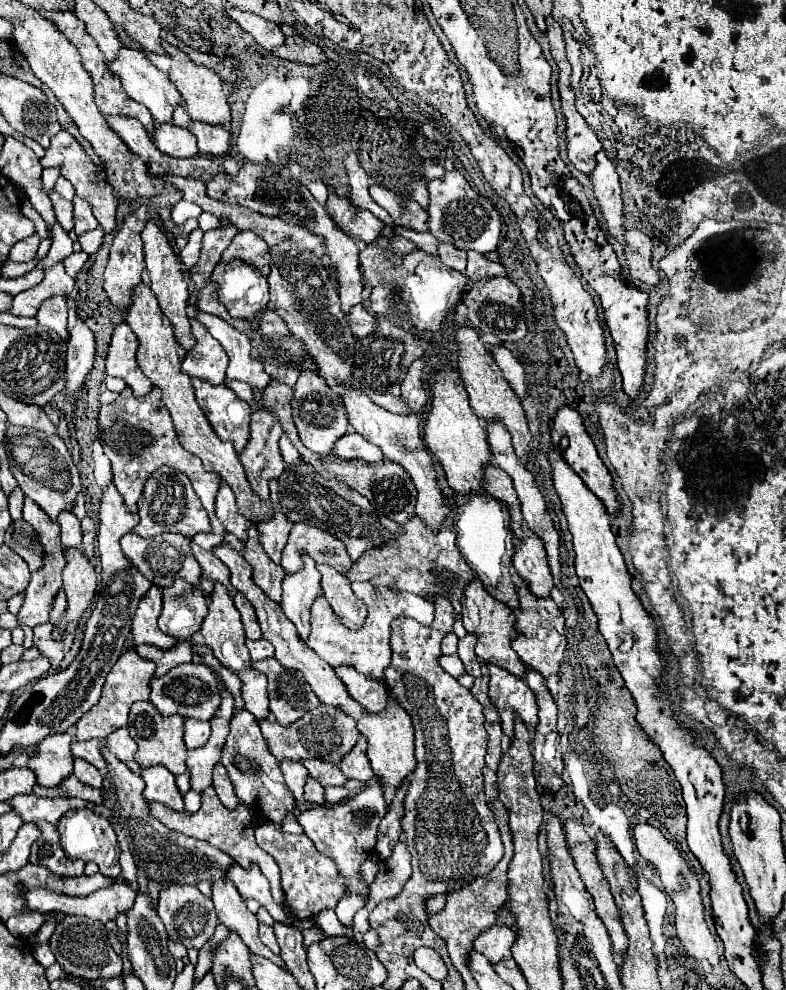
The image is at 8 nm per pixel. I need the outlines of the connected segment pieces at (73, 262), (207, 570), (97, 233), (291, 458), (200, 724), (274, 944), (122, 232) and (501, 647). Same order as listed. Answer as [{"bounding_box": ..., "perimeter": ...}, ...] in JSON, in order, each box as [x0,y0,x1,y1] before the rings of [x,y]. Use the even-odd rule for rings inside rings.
[{"bounding_box":[64,251,88,279],"perimeter":[[[80,251],[80,253],[72,253],[70,257],[66,257],[66,259],[64,259],[66,273],[68,273],[72,279],[76,279],[76,275],[78,275],[78,271],[82,269],[82,265],[86,263],[86,259],[88,259],[88,255],[86,255],[84,251]]]},{"bounding_box":[190,543,236,597],"perimeter":[[[190,543],[190,551],[192,551],[194,559],[196,559],[196,561],[200,563],[200,567],[202,567],[200,587],[204,589],[204,595],[206,595],[206,597],[210,595],[210,591],[212,591],[212,587],[214,587],[216,581],[220,581],[222,585],[226,585],[228,591],[230,591],[230,595],[236,593],[234,587],[230,585],[230,571],[226,571],[226,565],[224,565],[218,557],[214,557],[210,551],[198,547],[196,543]]]},{"bounding_box":[78,227,104,255],"perimeter":[[[98,227],[98,229],[94,229],[94,231],[88,231],[88,233],[80,235],[80,237],[78,237],[78,243],[82,245],[82,249],[84,249],[88,255],[92,255],[92,253],[96,253],[96,251],[100,249],[102,237],[104,237],[104,231]]]},{"bounding_box":[278,433,302,465],"perimeter":[[[282,433],[280,441],[278,441],[278,447],[280,447],[282,459],[284,459],[284,463],[286,463],[286,465],[300,465],[302,460],[300,453],[298,453],[298,451],[292,447],[290,439],[286,437],[286,433]]]},{"bounding_box":[184,719,210,749],"perimeter":[[[186,719],[184,723],[184,743],[188,749],[198,749],[206,745],[210,737],[210,723],[208,721],[198,721],[198,719]]]},{"bounding_box":[260,925,280,955],"perimeter":[[[260,925],[260,939],[262,939],[262,943],[264,943],[272,953],[278,955],[280,947],[278,947],[278,941],[276,941],[276,935],[274,935],[274,929],[272,929],[272,927]]]},{"bounding_box":[104,205,146,309],"perimeter":[[[142,205],[140,209],[136,209],[132,215],[128,215],[122,223],[122,227],[116,231],[114,235],[114,243],[110,247],[110,259],[104,271],[104,291],[110,297],[110,301],[120,307],[126,309],[130,305],[130,297],[132,297],[132,287],[138,285],[142,281],[142,269],[144,269],[144,253],[142,253],[142,239],[140,239],[140,231],[146,223],[146,205]]]},{"bounding_box":[460,579,526,679],"perimeter":[[[474,579],[466,587],[464,599],[460,603],[462,603],[464,627],[468,631],[476,631],[476,635],[478,635],[478,643],[476,643],[478,659],[482,659],[484,663],[498,665],[498,667],[510,671],[512,675],[516,675],[518,679],[524,679],[526,677],[526,665],[520,661],[520,657],[512,649],[512,639],[516,637],[516,629],[514,629],[516,617],[514,617],[514,611],[508,605],[504,605],[502,601],[494,599],[492,595],[488,595],[478,579]]]}]

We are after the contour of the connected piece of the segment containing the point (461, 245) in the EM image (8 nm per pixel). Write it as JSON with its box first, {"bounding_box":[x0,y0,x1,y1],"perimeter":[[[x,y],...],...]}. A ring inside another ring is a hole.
{"bounding_box":[428,169,500,251],"perimeter":[[[452,169],[446,171],[442,179],[434,179],[428,183],[428,193],[430,193],[430,217],[428,217],[428,227],[430,233],[440,241],[440,243],[450,243],[456,249],[464,251],[496,251],[500,245],[500,215],[492,207],[492,203],[476,193],[468,181],[462,177],[460,171]]]}

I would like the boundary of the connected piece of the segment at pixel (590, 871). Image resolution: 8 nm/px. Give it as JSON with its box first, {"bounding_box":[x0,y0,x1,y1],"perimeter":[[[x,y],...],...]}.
{"bounding_box":[564,819,628,959],"perimeter":[[[568,819],[568,821],[564,823],[564,831],[566,831],[566,843],[568,843],[570,853],[572,853],[572,857],[574,857],[574,865],[576,865],[576,869],[578,869],[578,873],[580,873],[580,877],[582,877],[582,881],[584,881],[588,893],[590,893],[592,899],[594,899],[598,917],[602,919],[602,923],[604,923],[606,929],[608,929],[608,935],[610,935],[610,941],[612,941],[614,955],[616,955],[618,959],[622,959],[622,957],[626,955],[626,947],[628,947],[628,935],[626,935],[626,931],[624,931],[624,925],[622,925],[618,907],[616,907],[616,903],[614,903],[614,899],[612,899],[610,883],[608,883],[608,879],[604,877],[602,867],[600,867],[600,863],[598,863],[598,859],[596,859],[594,841],[592,841],[590,835],[584,831],[584,825],[582,825],[580,821],[576,821],[576,819]]]}

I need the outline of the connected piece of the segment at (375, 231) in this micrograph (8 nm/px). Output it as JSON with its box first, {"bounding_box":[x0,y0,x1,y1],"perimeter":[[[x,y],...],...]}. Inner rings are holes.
{"bounding_box":[324,183,384,243],"perimeter":[[[326,183],[326,189],[328,189],[328,199],[326,199],[324,207],[330,213],[330,217],[338,229],[342,229],[346,235],[360,237],[366,243],[374,241],[380,235],[380,231],[384,227],[384,223],[380,219],[376,219],[370,211],[352,205],[352,201],[348,197],[340,197],[332,185]]]}

